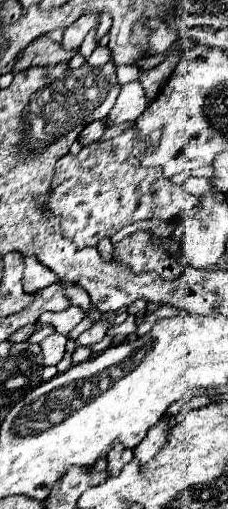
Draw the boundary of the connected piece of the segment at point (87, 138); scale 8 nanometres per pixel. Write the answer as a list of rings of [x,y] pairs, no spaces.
[[[97,120],[97,122],[91,122],[91,124],[87,124],[85,128],[83,128],[83,132],[79,134],[79,142],[81,142],[81,146],[87,146],[87,144],[91,144],[91,142],[95,142],[95,140],[99,140],[101,136],[103,136],[103,132],[105,132],[107,128],[105,128],[105,124],[103,124],[103,120]]]

